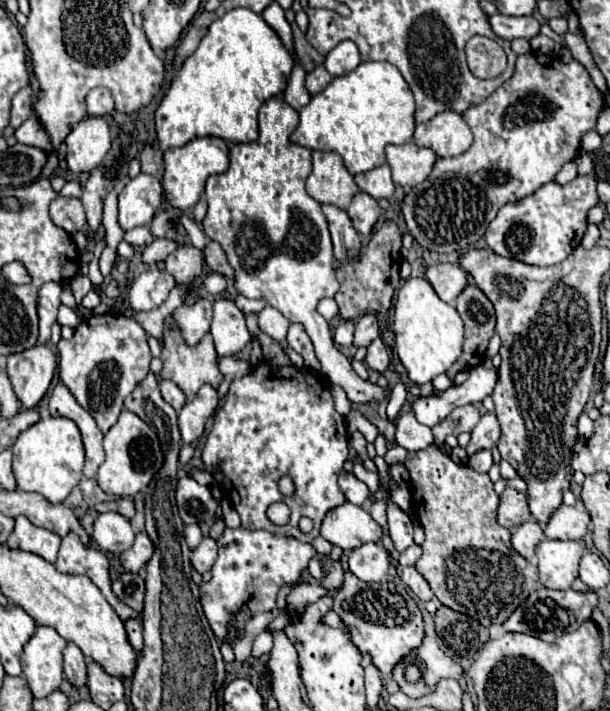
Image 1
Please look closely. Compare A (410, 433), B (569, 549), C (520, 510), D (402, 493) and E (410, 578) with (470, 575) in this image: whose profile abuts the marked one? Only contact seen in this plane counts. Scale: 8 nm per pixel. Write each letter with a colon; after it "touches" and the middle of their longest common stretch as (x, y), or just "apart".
A: touches (421, 449)
B: touches (538, 574)
C: touches (496, 515)
D: touches (411, 497)
E: touches (425, 581)

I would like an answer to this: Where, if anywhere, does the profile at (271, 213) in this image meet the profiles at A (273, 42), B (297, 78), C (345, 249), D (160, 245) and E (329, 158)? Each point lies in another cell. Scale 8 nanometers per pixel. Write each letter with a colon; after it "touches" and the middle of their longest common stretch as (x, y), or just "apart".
A: touches (257, 122)
B: touches (288, 104)
C: touches (328, 233)
D: apart
E: touches (307, 178)

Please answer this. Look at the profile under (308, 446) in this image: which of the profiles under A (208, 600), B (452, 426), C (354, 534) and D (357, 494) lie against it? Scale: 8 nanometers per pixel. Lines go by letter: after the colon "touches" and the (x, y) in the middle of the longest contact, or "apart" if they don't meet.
A: touches (276, 533)
B: apart
C: touches (327, 512)
D: touches (339, 487)

